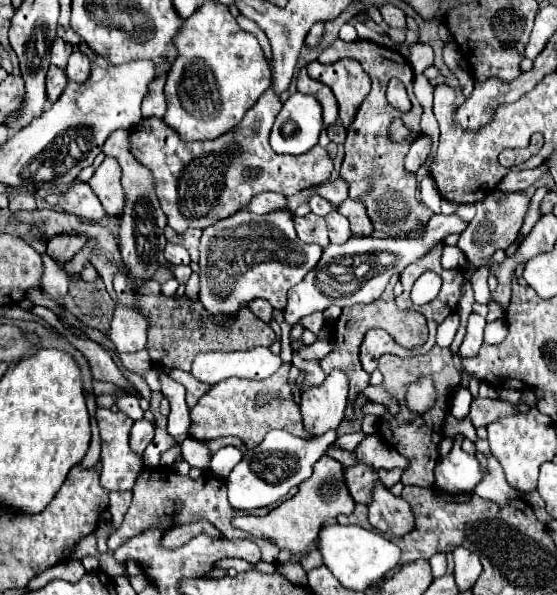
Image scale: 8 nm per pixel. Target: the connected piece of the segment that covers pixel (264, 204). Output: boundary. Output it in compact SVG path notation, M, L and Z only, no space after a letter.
M261 193L257 197L253 197L249 211L263 215L263 213L273 213L275 209L289 209L287 207L287 197L283 197L281 193Z

